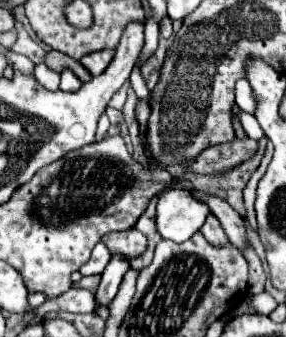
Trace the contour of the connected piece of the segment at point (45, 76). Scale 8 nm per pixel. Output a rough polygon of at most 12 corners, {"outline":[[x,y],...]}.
{"outline":[[47,65],[35,67],[35,79],[49,91],[59,89],[59,75]]}

